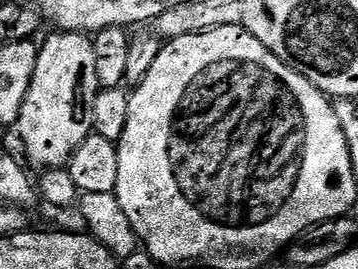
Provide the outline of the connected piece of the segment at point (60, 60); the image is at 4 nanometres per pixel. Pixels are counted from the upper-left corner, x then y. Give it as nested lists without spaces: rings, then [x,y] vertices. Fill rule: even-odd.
[[[54,32],[46,43],[39,45],[36,72],[32,72],[32,84],[28,84],[28,96],[24,96],[24,108],[20,108],[16,123],[26,158],[39,166],[39,171],[69,167],[76,148],[94,129],[92,104],[99,87],[93,46],[86,34],[73,32]]]

